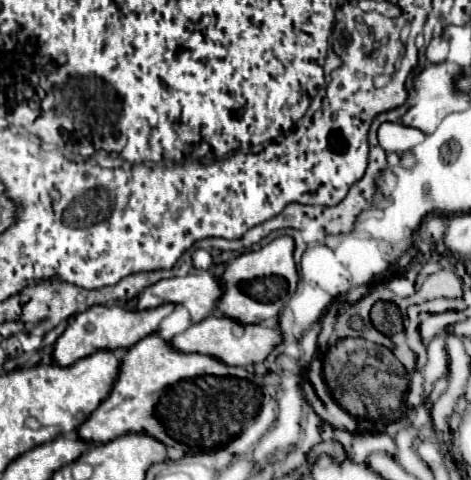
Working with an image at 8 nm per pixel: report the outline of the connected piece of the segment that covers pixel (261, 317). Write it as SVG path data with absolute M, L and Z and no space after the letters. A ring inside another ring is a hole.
M283 235L259 251L243 253L233 263L227 265L227 271L221 275L221 285L225 295L219 299L217 309L227 317L243 323L261 323L275 321L279 311L287 305L291 295L297 289L299 273L293 259L295 241L289 235Z

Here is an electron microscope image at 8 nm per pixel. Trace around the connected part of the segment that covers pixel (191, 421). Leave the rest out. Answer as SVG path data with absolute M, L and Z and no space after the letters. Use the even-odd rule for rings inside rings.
M149 335L123 355L121 373L111 395L79 427L79 437L91 443L107 443L127 431L137 431L149 433L157 441L163 441L167 447L173 447L187 455L195 455L203 451L223 449L231 441L235 441L243 433L243 429L257 417L261 403L261 383L255 379L251 371L243 367L229 367L223 361L209 355L181 353L173 349L169 341L165 341L163 337Z

